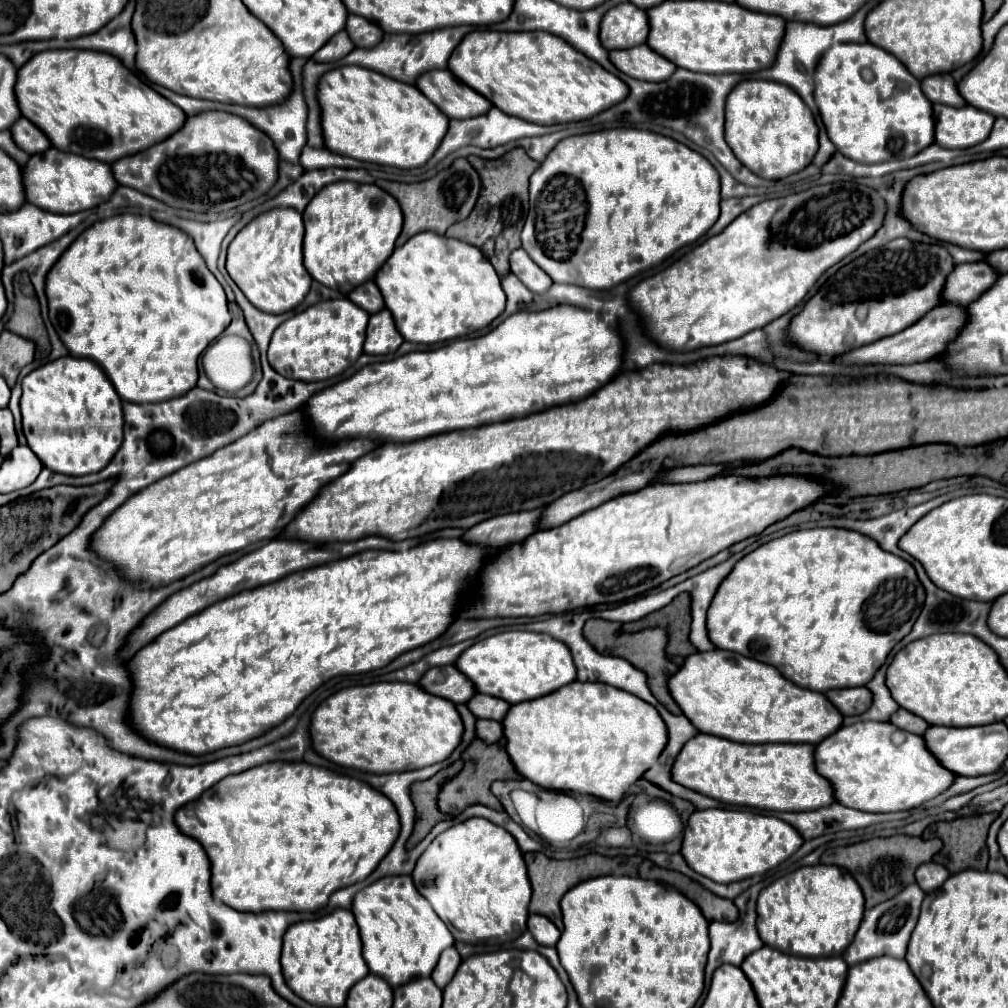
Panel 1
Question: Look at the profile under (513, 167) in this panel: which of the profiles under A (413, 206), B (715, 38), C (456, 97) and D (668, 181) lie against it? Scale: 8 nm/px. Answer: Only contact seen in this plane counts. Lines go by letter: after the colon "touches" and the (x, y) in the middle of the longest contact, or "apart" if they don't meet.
A: touches (477, 198)
B: apart
C: apart
D: touches (529, 206)

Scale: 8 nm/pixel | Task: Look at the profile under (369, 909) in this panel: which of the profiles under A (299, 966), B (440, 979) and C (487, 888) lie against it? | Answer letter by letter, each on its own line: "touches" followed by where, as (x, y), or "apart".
A: touches (360, 940)
B: touches (439, 958)
C: touches (433, 909)

